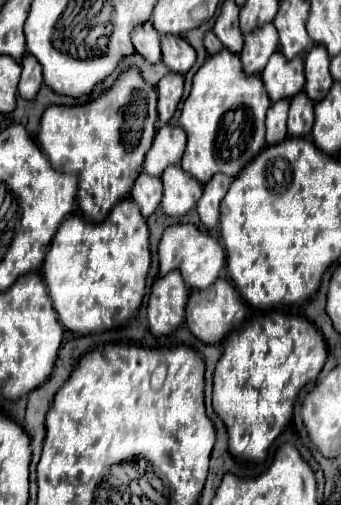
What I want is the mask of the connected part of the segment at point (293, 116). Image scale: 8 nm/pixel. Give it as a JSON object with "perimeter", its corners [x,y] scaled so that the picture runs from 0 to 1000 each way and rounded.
{"perimeter":[[[874,184],[850,200],[845,224],[845,267],[856,271],[903,271],[921,244],[921,204],[897,192],[897,184]]]}

